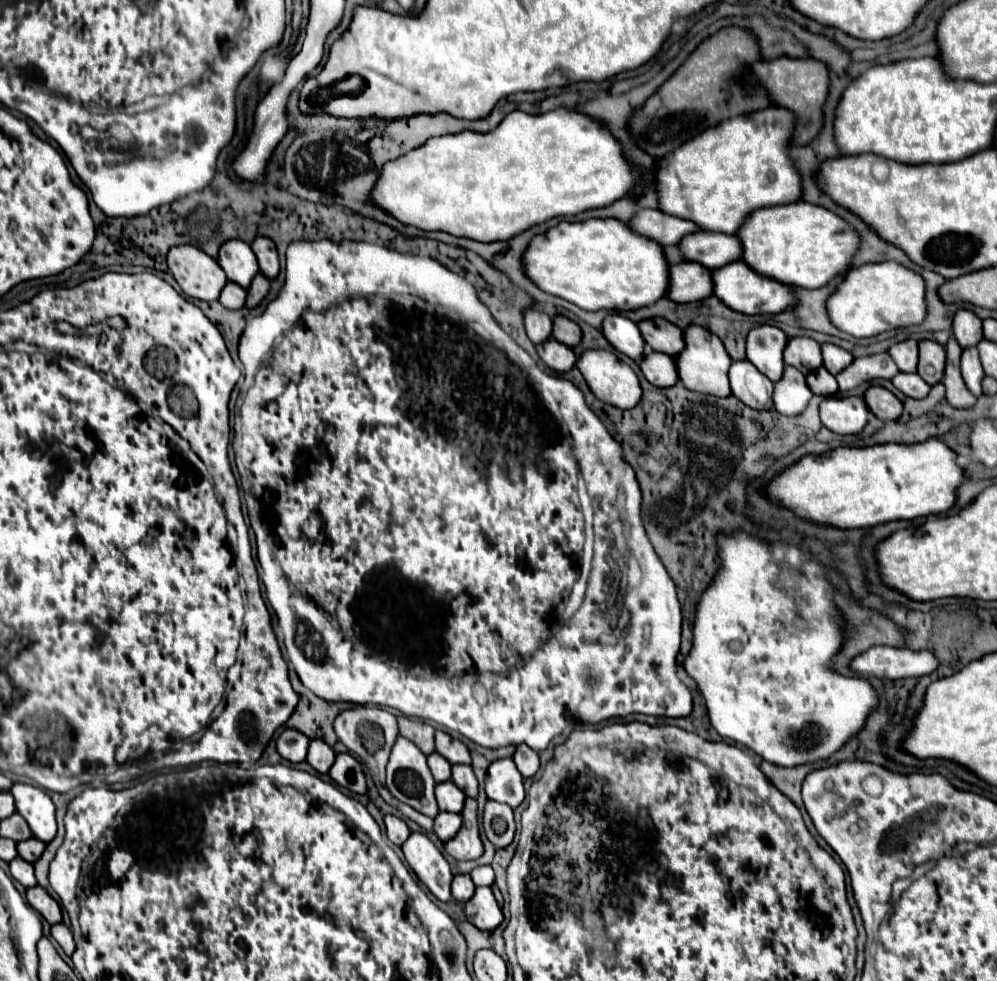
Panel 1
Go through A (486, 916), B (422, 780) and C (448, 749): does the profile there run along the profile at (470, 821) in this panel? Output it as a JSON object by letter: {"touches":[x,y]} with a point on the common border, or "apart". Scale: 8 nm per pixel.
{"A":"apart","B":"apart","C":"apart"}

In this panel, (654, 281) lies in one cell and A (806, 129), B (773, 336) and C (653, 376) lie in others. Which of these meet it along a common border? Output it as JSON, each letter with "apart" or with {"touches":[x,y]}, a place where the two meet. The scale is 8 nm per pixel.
{"A":"apart","B":"apart","C":"apart"}

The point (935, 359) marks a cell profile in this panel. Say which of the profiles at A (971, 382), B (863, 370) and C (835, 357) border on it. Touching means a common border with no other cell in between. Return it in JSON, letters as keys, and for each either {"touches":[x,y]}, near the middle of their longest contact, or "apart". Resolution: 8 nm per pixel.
{"A":"apart","B":"apart","C":"apart"}

